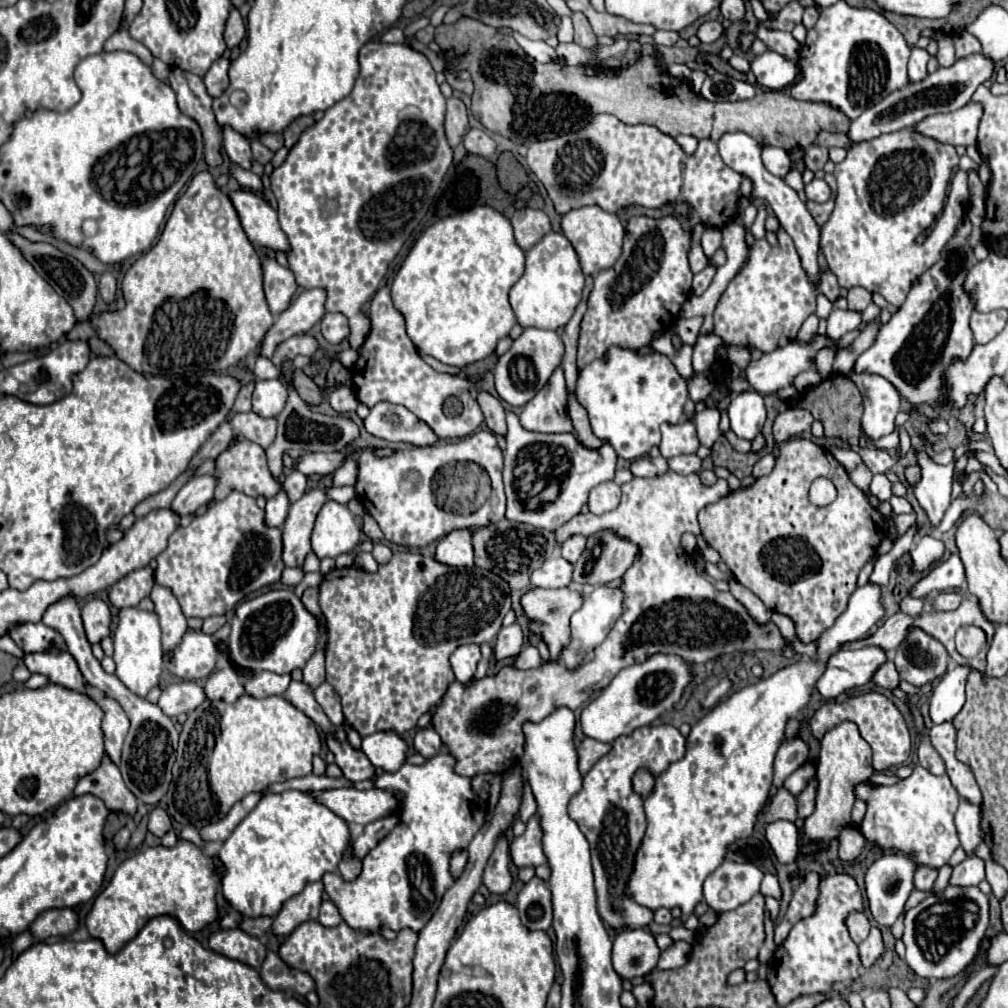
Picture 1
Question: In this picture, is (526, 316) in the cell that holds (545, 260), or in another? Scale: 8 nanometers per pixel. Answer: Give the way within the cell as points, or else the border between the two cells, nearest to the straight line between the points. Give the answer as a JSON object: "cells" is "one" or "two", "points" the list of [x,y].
{"cells":"one","points":[[549,274],[525,315]]}

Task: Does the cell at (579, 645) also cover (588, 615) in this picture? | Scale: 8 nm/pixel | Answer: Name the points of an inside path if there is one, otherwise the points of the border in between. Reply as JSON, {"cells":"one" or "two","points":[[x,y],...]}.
{"cells":"one","points":[[587,632]]}

